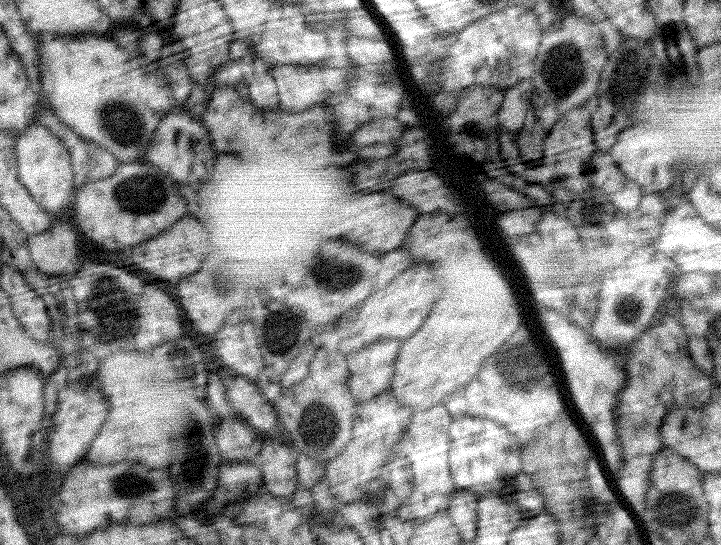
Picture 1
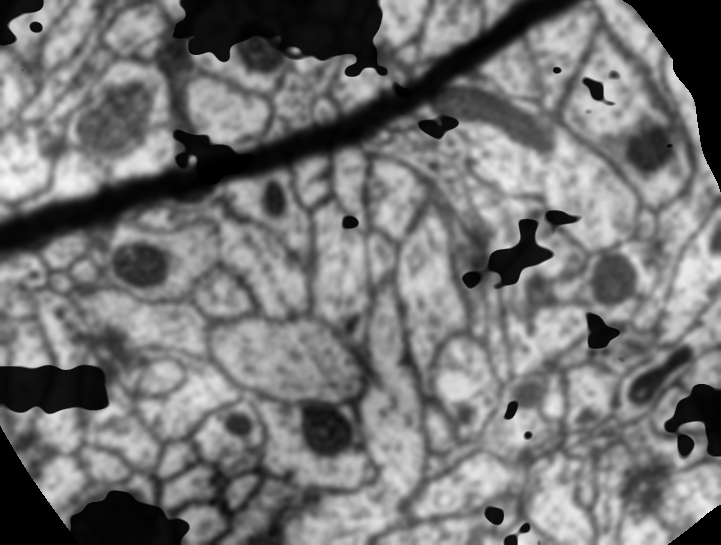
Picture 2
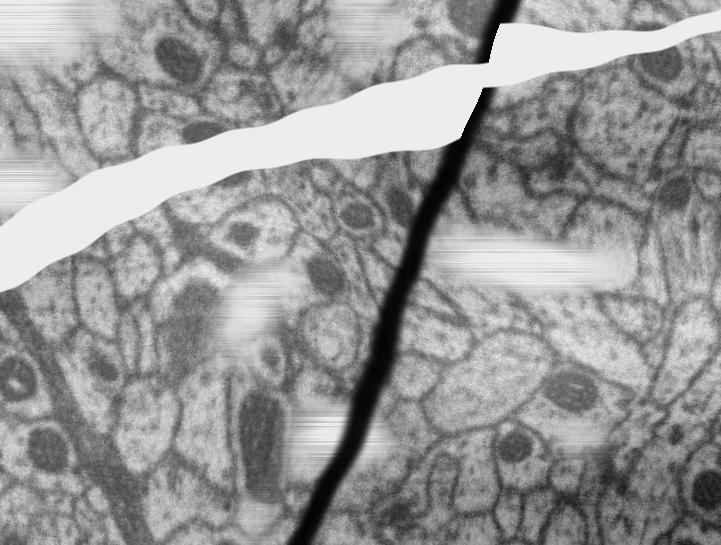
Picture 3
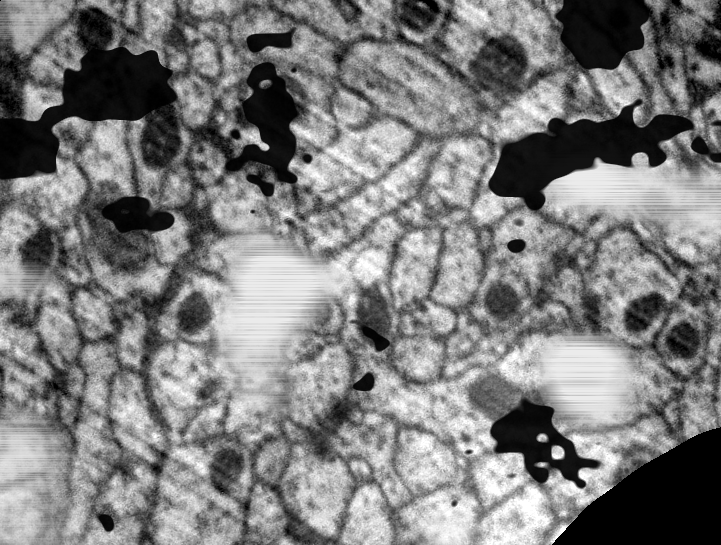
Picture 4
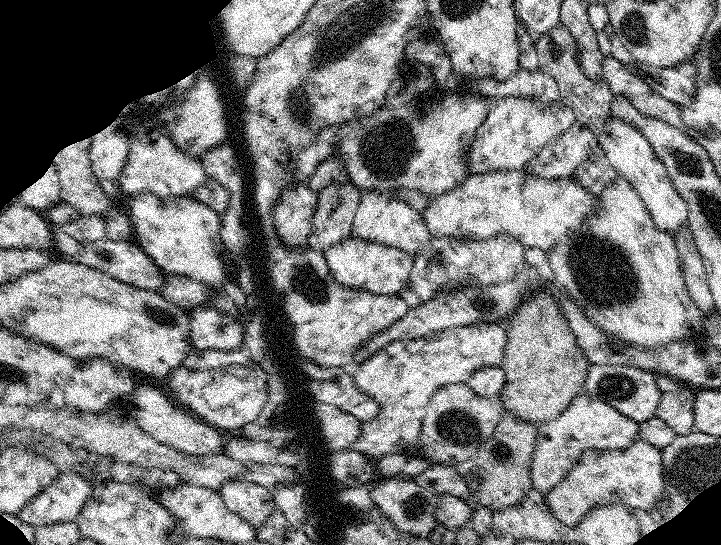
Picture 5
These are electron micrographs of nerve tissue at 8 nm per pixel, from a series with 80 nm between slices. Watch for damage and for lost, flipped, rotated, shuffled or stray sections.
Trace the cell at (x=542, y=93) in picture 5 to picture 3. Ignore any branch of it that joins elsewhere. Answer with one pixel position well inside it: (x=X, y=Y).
(x=623, y=191)

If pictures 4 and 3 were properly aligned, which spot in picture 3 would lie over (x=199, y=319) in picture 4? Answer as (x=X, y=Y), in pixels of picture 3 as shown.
(x=241, y=228)

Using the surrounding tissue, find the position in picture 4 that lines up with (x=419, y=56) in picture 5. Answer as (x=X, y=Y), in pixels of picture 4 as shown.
(x=574, y=324)

